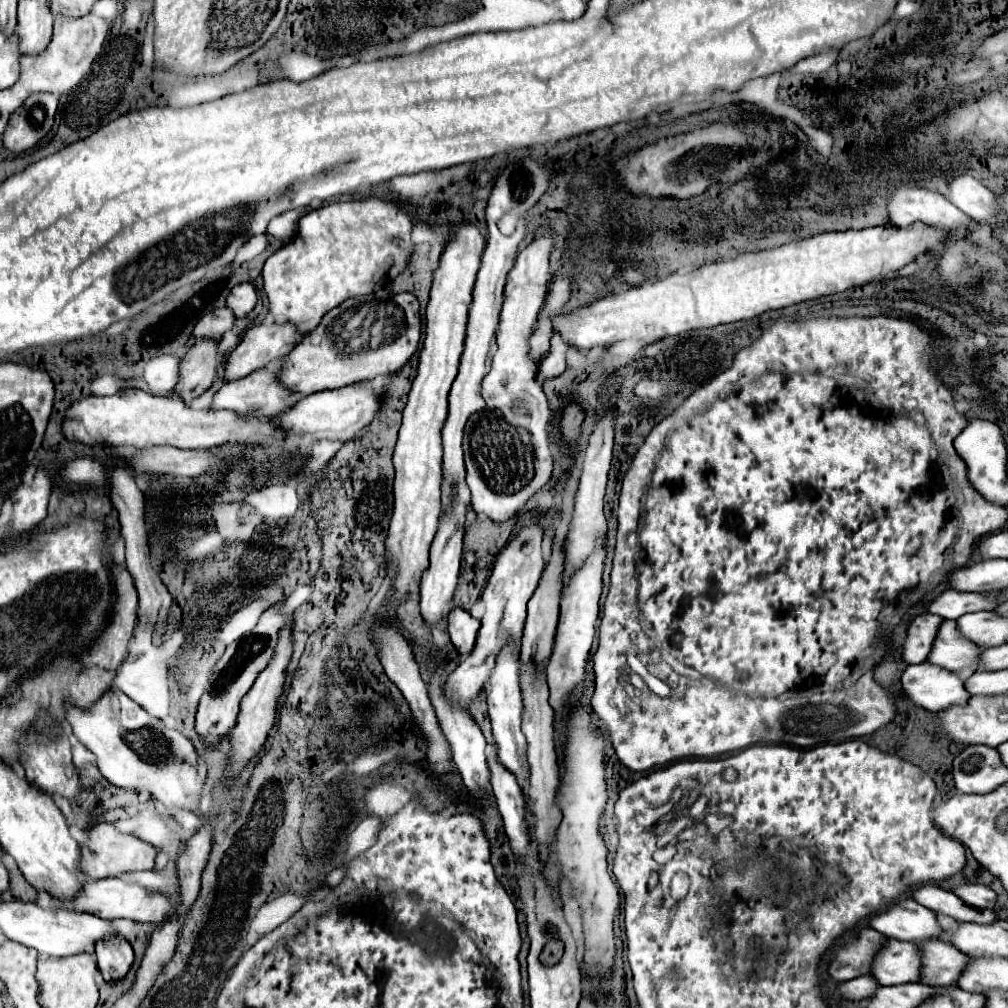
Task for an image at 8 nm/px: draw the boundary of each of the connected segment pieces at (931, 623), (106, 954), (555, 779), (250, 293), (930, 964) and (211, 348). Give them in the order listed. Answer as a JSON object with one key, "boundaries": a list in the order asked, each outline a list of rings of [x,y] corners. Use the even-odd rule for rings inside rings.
{"boundaries":[[[[920,614],[912,620],[902,644],[902,660],[906,664],[922,664],[926,660],[940,622],[942,620],[934,614]]],[[[114,938],[110,942],[98,942],[96,944],[96,958],[98,968],[106,982],[114,984],[122,980],[134,962],[132,946],[124,938]]],[[[528,666],[520,678],[522,686],[522,700],[524,700],[524,720],[522,720],[522,732],[528,740],[528,762],[530,762],[530,786],[526,790],[528,806],[534,816],[534,828],[532,836],[538,842],[538,858],[542,864],[550,860],[550,846],[556,838],[556,830],[562,822],[560,808],[556,804],[556,794],[560,786],[560,766],[558,766],[558,752],[554,742],[554,712],[548,704],[548,686],[546,686],[546,674],[544,670],[538,670],[536,666]]],[[[244,282],[244,284],[234,286],[230,290],[230,294],[228,294],[226,304],[234,310],[236,318],[246,316],[256,306],[256,290],[254,290],[254,286],[250,282]]],[[[936,938],[932,942],[918,942],[922,956],[920,984],[926,986],[950,986],[962,974],[968,956],[956,950],[952,944]]],[[[196,340],[180,362],[180,382],[176,384],[178,396],[190,404],[196,396],[206,392],[218,378],[222,362],[218,360],[218,340]]]]}

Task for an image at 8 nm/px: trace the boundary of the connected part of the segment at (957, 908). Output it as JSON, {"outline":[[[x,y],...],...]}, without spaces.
{"outline":[[[922,884],[912,892],[912,898],[934,910],[934,912],[942,912],[952,916],[958,922],[980,922],[980,924],[988,924],[996,920],[996,914],[992,910],[978,910],[968,906],[966,902],[962,902],[954,892],[944,890],[936,884]]]}

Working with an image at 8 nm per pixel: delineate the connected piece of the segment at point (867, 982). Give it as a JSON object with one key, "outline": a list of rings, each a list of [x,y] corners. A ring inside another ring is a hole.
{"outline":[[[860,976],[860,978],[848,980],[848,982],[840,982],[840,984],[836,984],[836,988],[842,994],[842,998],[846,998],[846,1000],[864,1000],[874,994],[878,984],[874,982],[872,976]]]}

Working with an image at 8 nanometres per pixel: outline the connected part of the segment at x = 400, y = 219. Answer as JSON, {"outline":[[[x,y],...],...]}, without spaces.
{"outline":[[[366,198],[356,202],[334,202],[324,208],[312,210],[300,218],[298,230],[288,244],[276,250],[264,264],[264,292],[270,302],[270,314],[274,322],[292,322],[300,328],[302,334],[312,332],[322,316],[334,306],[342,304],[352,296],[372,294],[378,288],[388,286],[398,274],[408,268],[414,246],[410,242],[412,220],[408,212],[388,200]]]}

